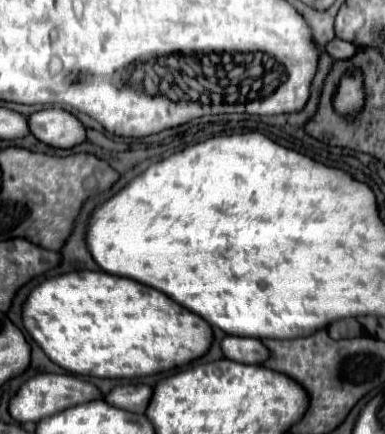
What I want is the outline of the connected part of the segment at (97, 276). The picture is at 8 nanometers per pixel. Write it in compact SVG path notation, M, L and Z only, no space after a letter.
M72 271L42 281L28 295L22 309L22 321L28 333L54 363L74 375L106 379L136 379L182 367L204 357L214 339L212 325L208 325L208 321L178 305L168 295L152 287L146 289L134 279L124 279L104 271Z

